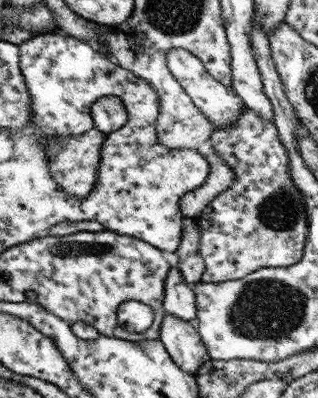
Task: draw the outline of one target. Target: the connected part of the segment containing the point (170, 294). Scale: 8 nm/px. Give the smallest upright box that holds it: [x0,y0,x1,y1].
[162,267,197,322]

